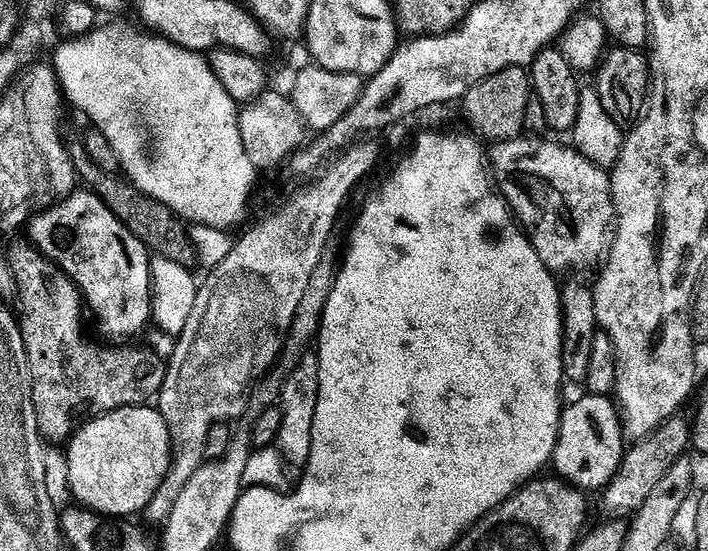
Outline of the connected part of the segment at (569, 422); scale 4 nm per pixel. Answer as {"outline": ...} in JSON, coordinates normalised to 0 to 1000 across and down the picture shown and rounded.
{"outline":[[[821,717],[815,733],[802,733],[791,757],[791,793],[780,826],[778,848],[798,878],[826,895],[846,895],[876,858],[884,819],[884,786],[879,748],[869,724],[856,719]]]}

